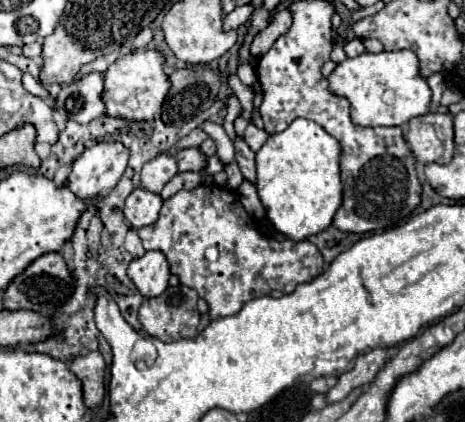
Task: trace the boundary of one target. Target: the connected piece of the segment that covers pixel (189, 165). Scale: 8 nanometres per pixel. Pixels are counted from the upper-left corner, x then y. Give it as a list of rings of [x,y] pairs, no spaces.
[[[184,149],[176,153],[176,163],[178,163],[178,173],[184,171],[200,171],[206,165],[206,157],[200,153],[200,149]]]

